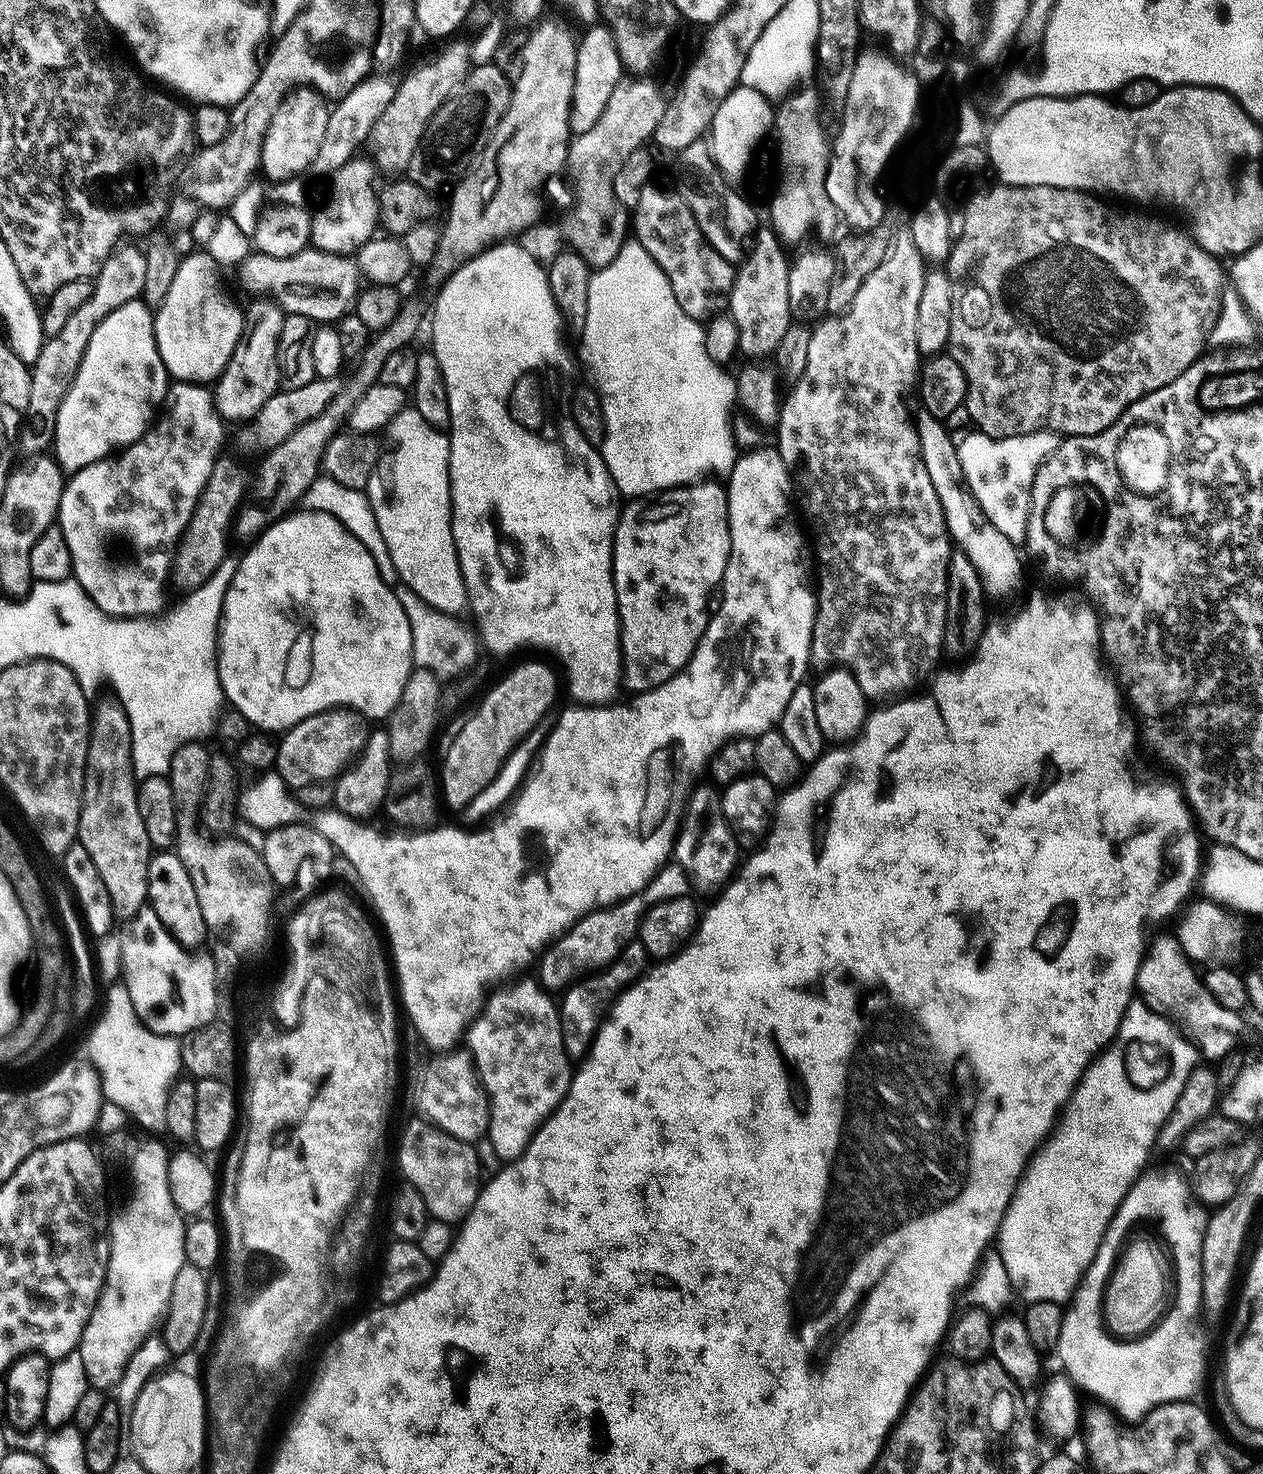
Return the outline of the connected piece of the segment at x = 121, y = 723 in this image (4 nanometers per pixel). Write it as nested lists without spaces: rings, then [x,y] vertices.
[[[122,710],[116,712],[96,712],[90,716],[88,729],[88,757],[84,771],[84,793],[80,807],[80,821],[75,835],[79,844],[90,854],[94,866],[98,866],[98,874],[106,886],[106,894],[110,894],[110,906],[113,917],[131,918],[138,910],[145,907],[148,898],[148,864],[152,861],[154,849],[146,834],[146,826],[142,814],[138,814],[138,798],[136,789],[138,777],[132,769],[132,735],[127,714]]]

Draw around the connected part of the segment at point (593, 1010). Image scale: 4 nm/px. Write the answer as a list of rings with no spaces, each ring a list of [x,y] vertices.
[[[637,938],[630,941],[620,951],[618,958],[612,964],[608,964],[599,972],[583,977],[571,985],[568,991],[563,993],[564,1001],[559,1001],[560,1025],[562,1026],[562,1042],[566,1046],[566,1054],[570,1058],[587,1057],[588,1049],[592,1047],[592,1041],[596,1038],[596,1032],[608,1011],[616,1002],[616,997],[624,989],[636,983],[644,975],[649,967],[650,957],[642,942]]]

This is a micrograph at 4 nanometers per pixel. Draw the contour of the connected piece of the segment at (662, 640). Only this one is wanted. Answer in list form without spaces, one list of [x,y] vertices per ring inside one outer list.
[[[708,478],[703,482],[697,482],[687,486],[681,486],[678,488],[666,488],[663,492],[653,492],[651,496],[637,496],[635,498],[629,499],[627,503],[621,507],[620,510],[620,521],[616,524],[616,537],[612,540],[612,577],[614,578],[614,590],[616,591],[616,609],[620,615],[620,650],[622,653],[622,684],[626,689],[629,688],[629,693],[639,694],[641,692],[649,692],[654,690],[658,686],[662,686],[662,682],[666,682],[674,674],[681,672],[686,665],[688,665],[688,659],[694,654],[694,650],[698,646],[698,642],[702,637],[704,637],[704,631],[708,625],[710,619],[710,607],[708,608],[708,599],[713,596],[714,593],[721,587],[722,581],[724,579],[724,571],[726,570],[726,562],[730,558],[730,522],[728,521],[728,493],[726,491],[725,485],[723,483],[717,482],[715,479]]]

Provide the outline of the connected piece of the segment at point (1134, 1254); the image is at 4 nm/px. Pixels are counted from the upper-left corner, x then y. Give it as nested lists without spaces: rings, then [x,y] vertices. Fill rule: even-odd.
[[[1144,1222],[1127,1237],[1126,1247],[1112,1270],[1108,1285],[1104,1287],[1104,1328],[1114,1342],[1136,1342],[1151,1338],[1158,1326],[1165,1321],[1165,1314],[1172,1308],[1172,1302],[1179,1295],[1179,1260],[1175,1247],[1166,1234],[1154,1222]]]

